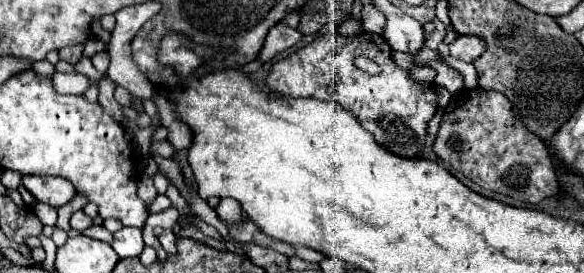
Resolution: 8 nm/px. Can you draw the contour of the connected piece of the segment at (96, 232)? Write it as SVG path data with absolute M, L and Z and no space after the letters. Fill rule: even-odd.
M91 225L89 229L85 229L85 231L83 231L83 235L93 237L93 239L99 239L99 241L105 241L105 243L111 243L111 241L113 241L113 235L111 235L103 225L101 225L101 227Z

